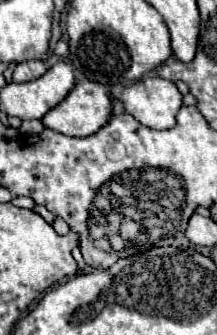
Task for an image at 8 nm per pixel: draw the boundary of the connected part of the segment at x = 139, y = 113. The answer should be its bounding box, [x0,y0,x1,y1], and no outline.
[119,76,181,130]

